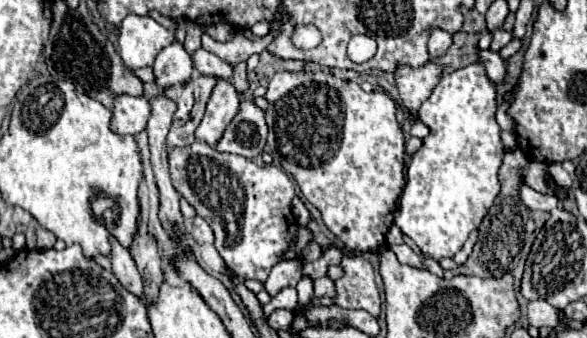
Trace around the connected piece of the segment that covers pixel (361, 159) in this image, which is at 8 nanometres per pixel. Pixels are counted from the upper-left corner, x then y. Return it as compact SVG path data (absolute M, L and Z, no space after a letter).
M304 70L302 72L278 72L270 80L268 92L266 92L266 98L270 104L266 110L266 124L270 128L266 152L274 158L274 162L278 160L278 164L294 176L302 194L306 196L306 200L320 210L322 220L330 232L334 232L354 252L376 252L378 246L384 244L384 236L386 236L388 228L392 226L392 214L396 208L396 200L400 198L402 188L404 188L404 132L396 120L396 104L386 92L378 92L378 90L364 92L356 82L346 82L340 78L338 78L338 84L336 86L334 84L336 82L330 82L328 76L324 76L322 72L304 72Z

